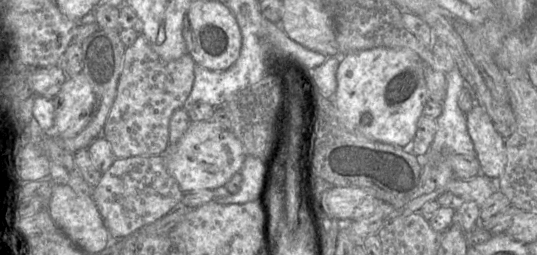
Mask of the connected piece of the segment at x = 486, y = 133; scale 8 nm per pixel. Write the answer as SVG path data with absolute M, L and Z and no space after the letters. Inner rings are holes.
M475 104L465 117L480 172L497 180L503 174L507 162L505 139L494 129L490 117L480 105Z

